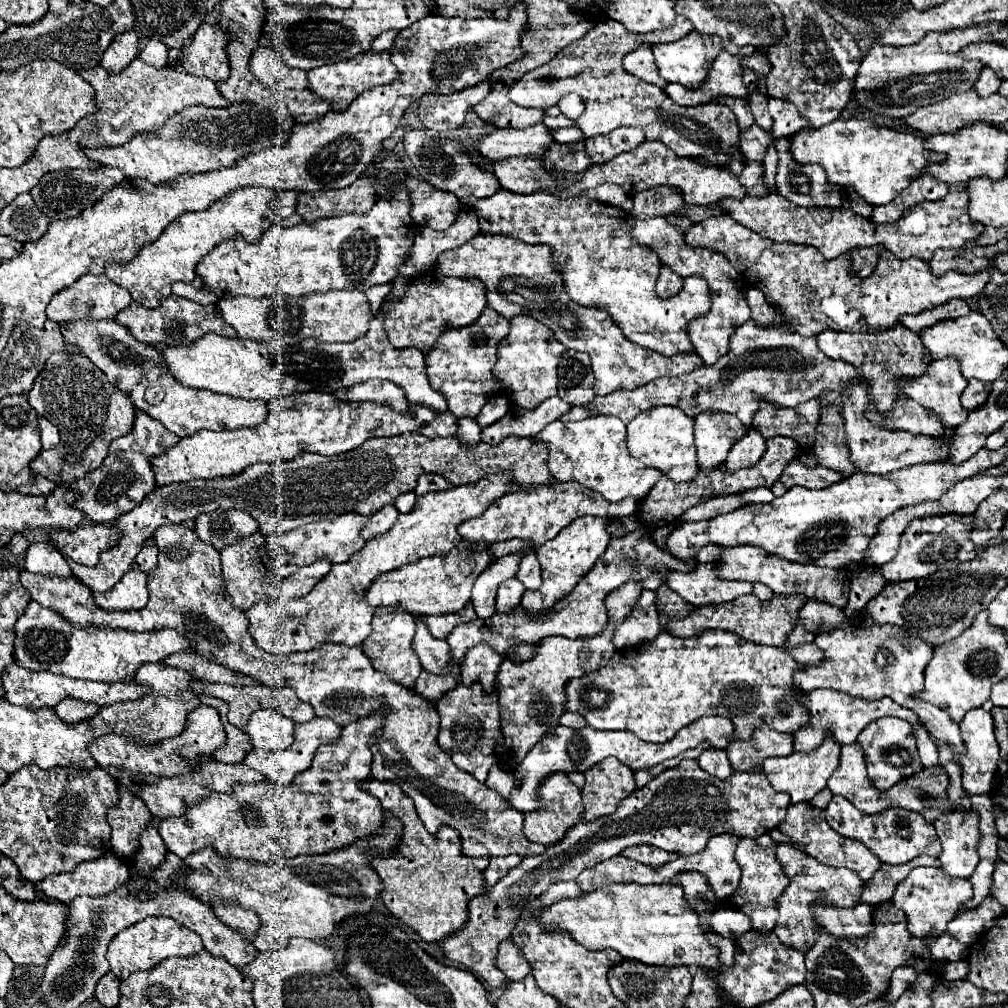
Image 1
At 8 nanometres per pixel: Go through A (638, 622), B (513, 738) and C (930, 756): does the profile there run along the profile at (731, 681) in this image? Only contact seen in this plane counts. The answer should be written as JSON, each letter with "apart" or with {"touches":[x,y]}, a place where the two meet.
{"A":{"touches":[639,644]},"B":{"touches":[582,676]},"C":{"touches":[804,705]}}

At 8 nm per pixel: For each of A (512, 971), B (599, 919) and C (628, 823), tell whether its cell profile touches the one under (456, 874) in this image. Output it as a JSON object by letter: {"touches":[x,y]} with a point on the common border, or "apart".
{"A":"apart","B":"apart","C":{"touches":[468,915]}}

